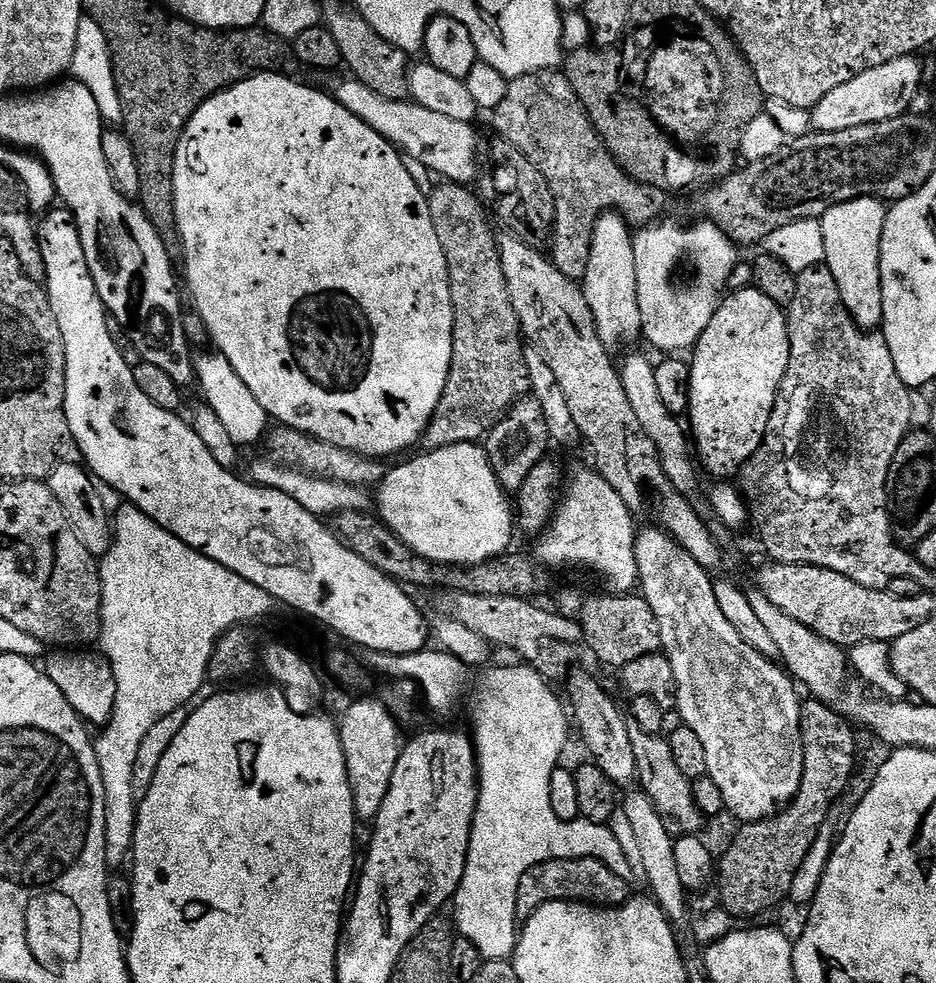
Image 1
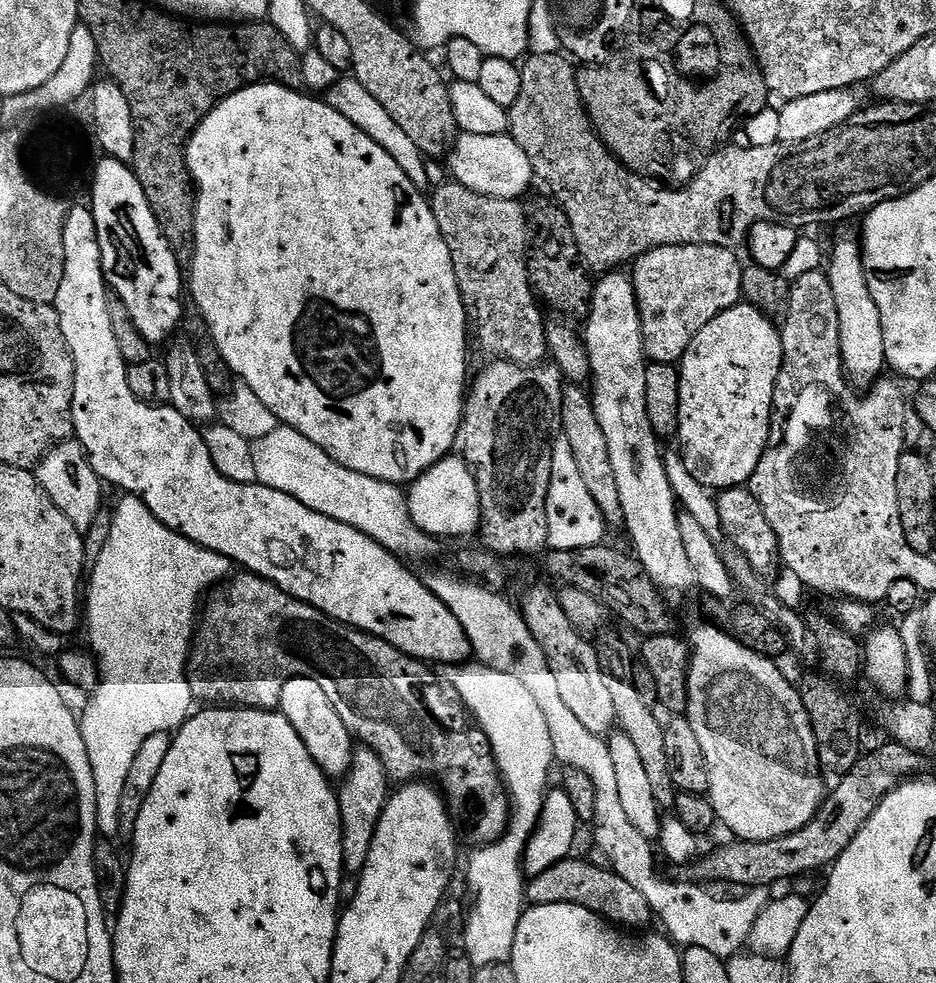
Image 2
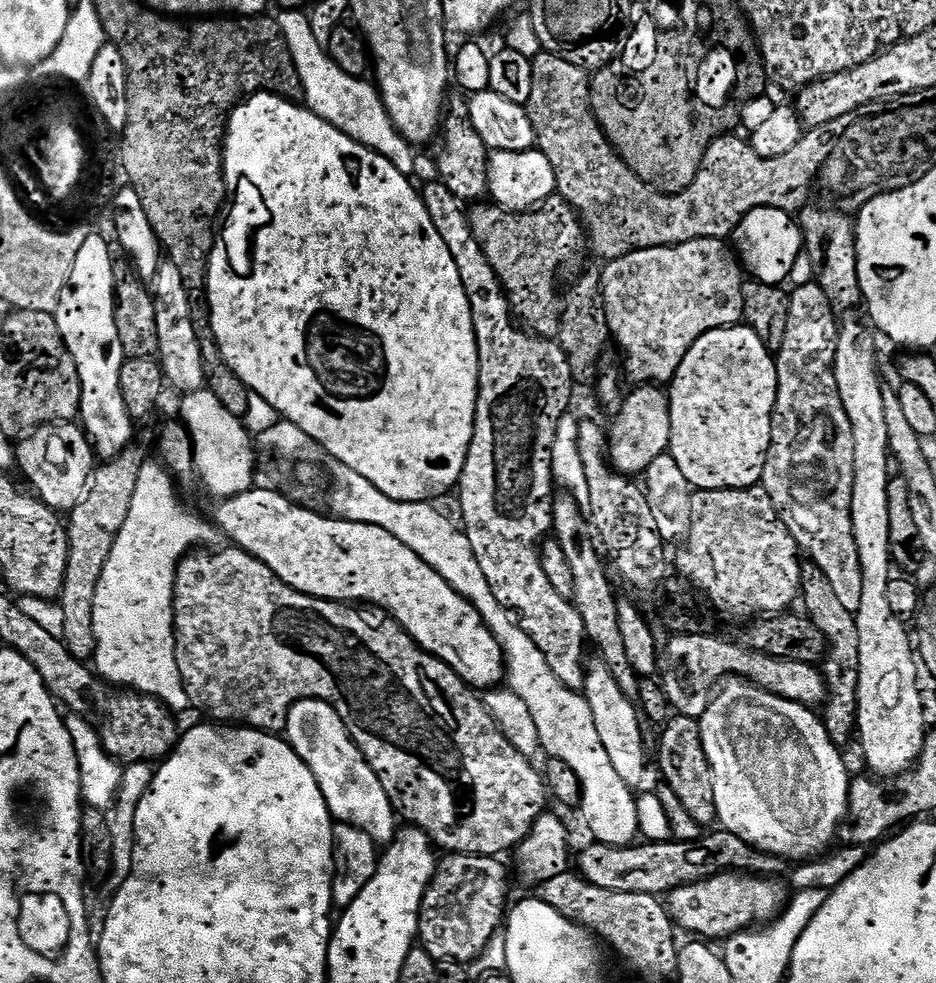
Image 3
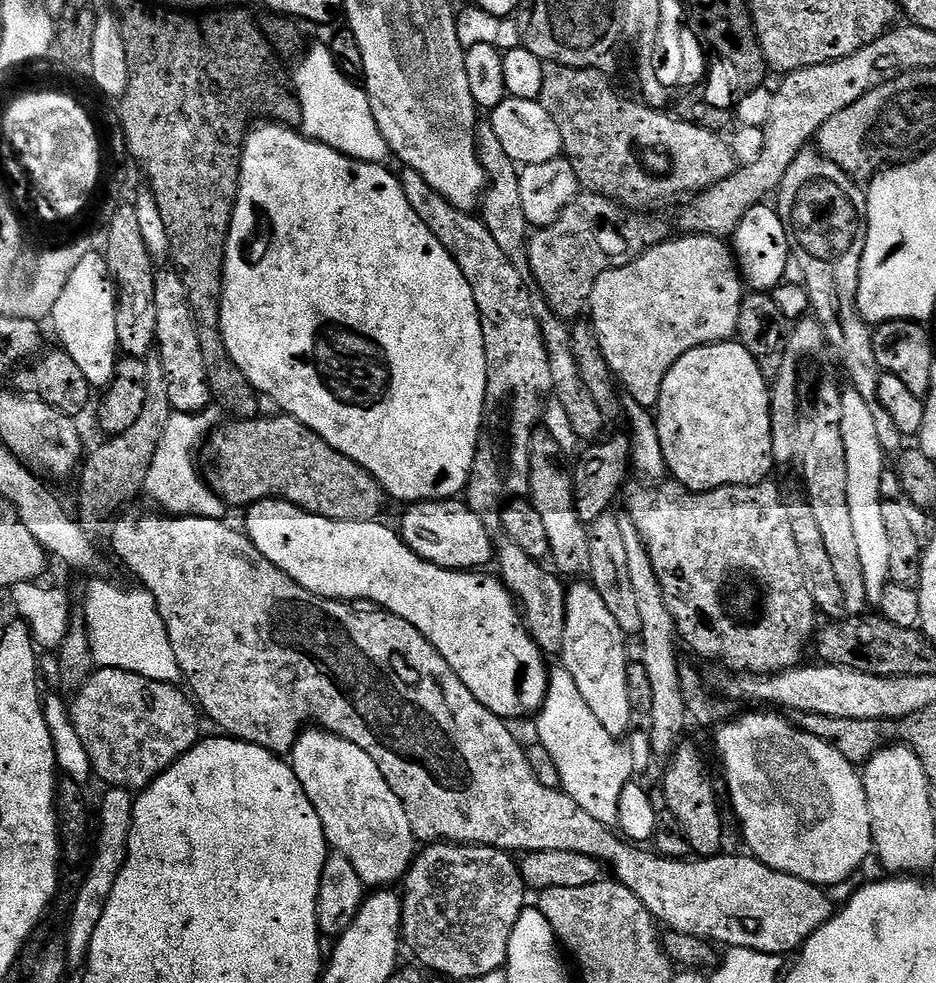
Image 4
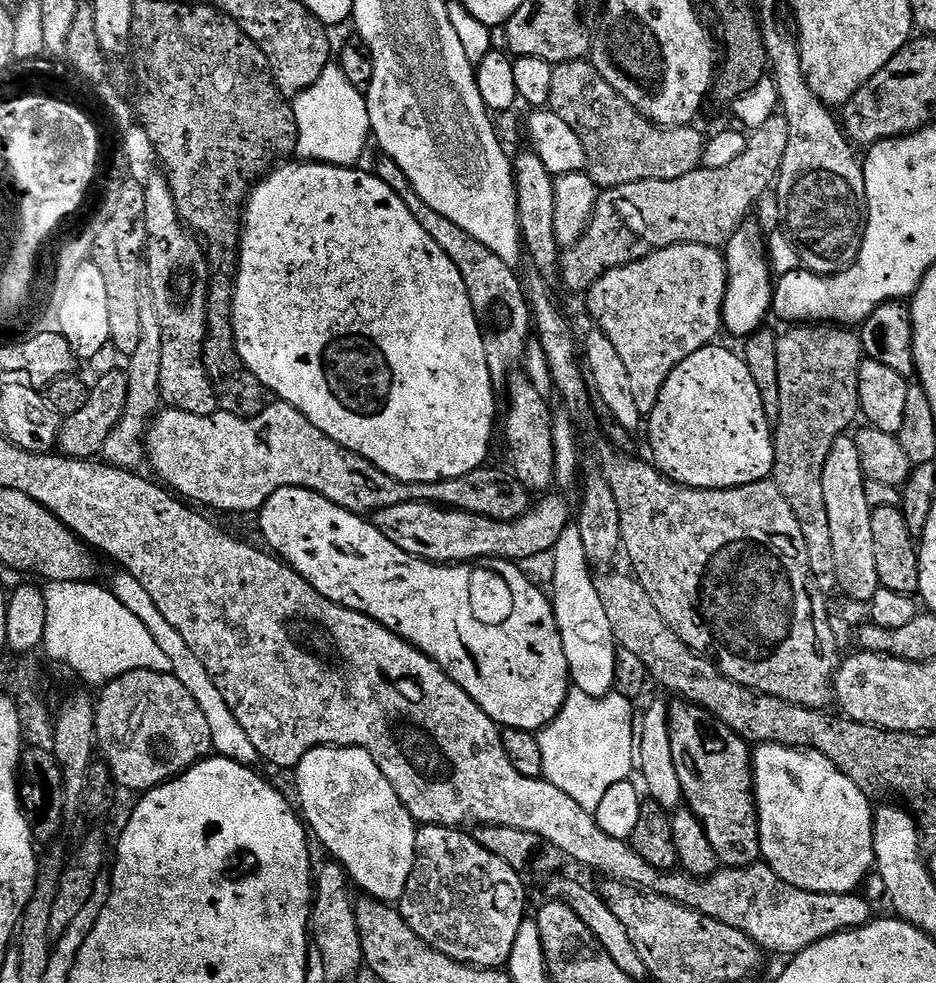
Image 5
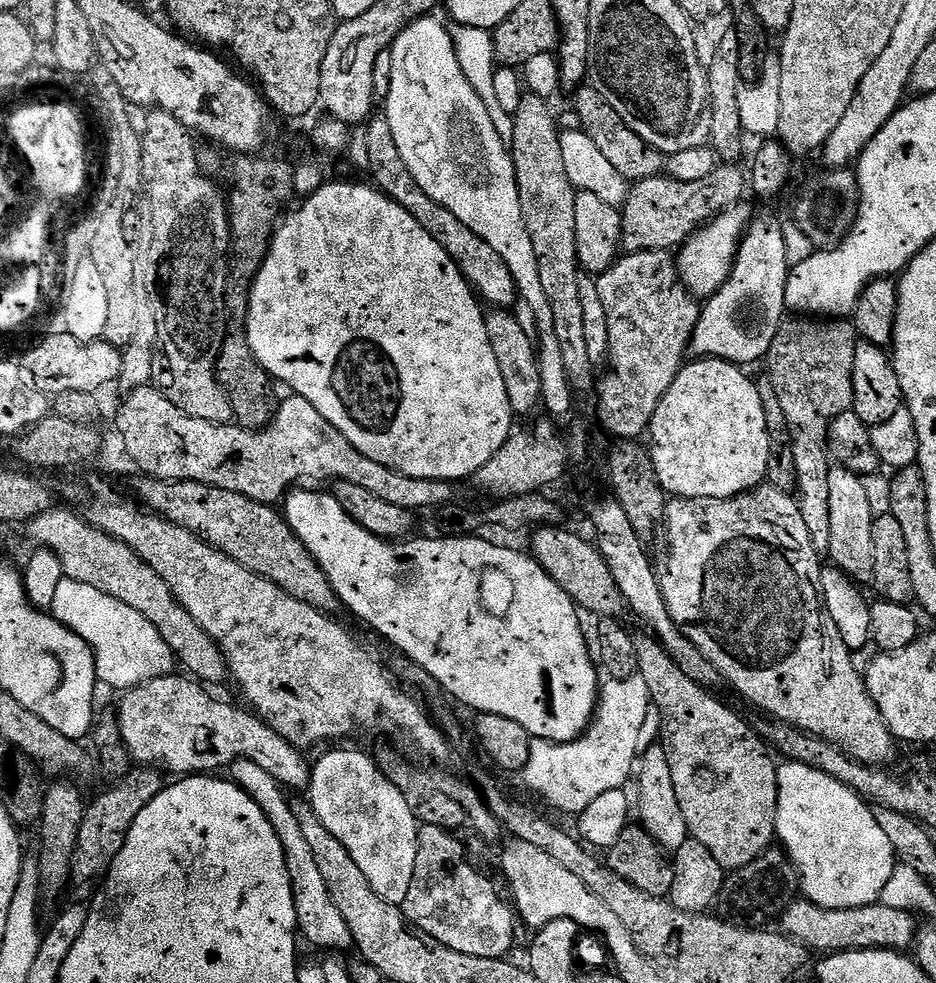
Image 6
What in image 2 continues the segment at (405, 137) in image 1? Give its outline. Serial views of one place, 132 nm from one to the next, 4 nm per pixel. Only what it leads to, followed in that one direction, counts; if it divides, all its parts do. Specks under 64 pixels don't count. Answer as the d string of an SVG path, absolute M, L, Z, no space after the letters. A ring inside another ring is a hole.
M460 132L455 137L447 153L448 168L452 171L451 179L483 196L520 200L523 192L534 184L534 173L526 150L518 146L511 134L466 134Z

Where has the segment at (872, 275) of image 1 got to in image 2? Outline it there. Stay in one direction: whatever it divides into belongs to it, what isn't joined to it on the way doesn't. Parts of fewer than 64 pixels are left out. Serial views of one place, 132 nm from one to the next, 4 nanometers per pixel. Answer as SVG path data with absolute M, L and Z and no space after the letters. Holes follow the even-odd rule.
M840 240L833 246L826 260L830 290L834 290L834 302L838 306L838 330L842 338L844 370L853 381L872 382L885 371L884 343L882 342L882 318L878 318L878 306L870 295L864 269L864 249L861 241Z

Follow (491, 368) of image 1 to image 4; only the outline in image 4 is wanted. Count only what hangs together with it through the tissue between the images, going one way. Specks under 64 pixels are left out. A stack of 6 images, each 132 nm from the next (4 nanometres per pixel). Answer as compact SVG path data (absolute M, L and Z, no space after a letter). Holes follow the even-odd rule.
M581 194L576 196L574 202L570 202L570 206L566 206L566 210L562 210L562 214L550 226L531 233L528 242L528 268L530 269L530 276L532 272L533 277L531 276L531 279L534 281L534 284L534 279L536 279L536 284L540 287L539 295L547 301L548 305L550 305L554 312L561 318L569 322L575 321L577 319L575 316L578 315L580 311L585 311L588 299L591 298L592 291L594 290L594 282L598 282L598 278L602 278L602 274L606 270L626 266L631 260L638 259L648 248L652 248L655 244L663 244L665 240L669 239L670 232L668 232L667 222L660 216L652 215L656 214L645 214L643 211L633 210L613 200L611 196L602 196L599 194Z

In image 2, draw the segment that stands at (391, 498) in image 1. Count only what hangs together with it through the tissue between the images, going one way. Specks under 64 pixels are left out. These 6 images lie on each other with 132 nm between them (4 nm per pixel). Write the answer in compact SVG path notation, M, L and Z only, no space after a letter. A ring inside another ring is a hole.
M449 454L426 470L407 489L408 509L412 520L427 536L468 536L479 529L480 499L470 466L456 454Z

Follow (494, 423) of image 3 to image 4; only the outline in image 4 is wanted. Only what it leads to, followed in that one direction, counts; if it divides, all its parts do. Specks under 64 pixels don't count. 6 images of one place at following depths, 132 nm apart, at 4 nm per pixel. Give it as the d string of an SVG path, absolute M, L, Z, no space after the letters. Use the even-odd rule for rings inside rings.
M404 168L399 178L406 202L414 206L414 214L426 222L430 234L458 262L458 270L466 274L466 282L474 290L474 302L482 322L488 381L484 427L480 430L476 461L468 479L466 503L475 512L495 513L501 506L529 495L530 442L545 419L545 409L552 396L550 358L532 309L534 296L528 293L525 273L502 254L502 246L494 242L494 234L490 234L479 215L458 210L458 206L431 188L418 170ZM504 542L501 548L499 545L494 560L497 565L500 563L498 575L512 593L512 598L523 615L528 631L536 637L540 651L549 657L553 656L552 658L559 657L566 630L565 581L555 571L547 572L541 561L530 558L526 550L522 550L517 544L511 542Z

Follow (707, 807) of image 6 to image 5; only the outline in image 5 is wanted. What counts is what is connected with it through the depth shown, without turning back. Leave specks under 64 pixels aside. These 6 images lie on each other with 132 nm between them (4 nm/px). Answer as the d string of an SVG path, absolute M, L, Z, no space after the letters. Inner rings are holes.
M675 699L669 705L670 740L678 780L685 805L703 824L707 838L724 868L749 868L761 861L760 816L757 814L751 745L720 719L686 700Z

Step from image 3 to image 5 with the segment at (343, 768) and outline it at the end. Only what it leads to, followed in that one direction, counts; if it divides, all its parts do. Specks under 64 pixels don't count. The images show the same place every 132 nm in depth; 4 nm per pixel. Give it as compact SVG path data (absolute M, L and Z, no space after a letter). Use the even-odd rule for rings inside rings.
M315 748L304 755L302 762L294 769L294 776L296 776L296 792L300 795L298 808L302 813L303 819L306 821L307 827L310 829L311 835L315 837L315 839L317 836L317 838L324 843L325 850L332 855L329 857L331 857L335 863L341 864L341 866L344 867L345 872L348 873L349 881L351 881L361 893L370 895L376 900L385 902L398 902L401 900L404 892L407 890L407 879L410 878L411 870L414 869L415 838L418 825L416 821L412 819L412 815L406 810L406 806L402 806L398 794L394 794L394 786L390 786L386 774L382 774L382 770L378 770L374 758L370 758L370 754L365 748Z

